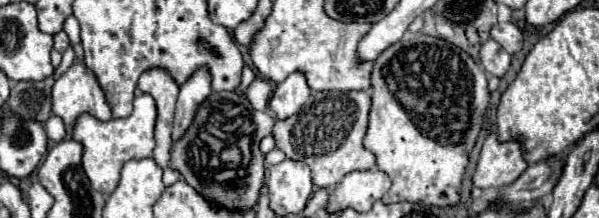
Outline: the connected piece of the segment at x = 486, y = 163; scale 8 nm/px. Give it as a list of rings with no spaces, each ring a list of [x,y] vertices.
[[[491,133],[481,149],[473,183],[481,189],[505,187],[525,173],[527,161],[523,159],[523,145],[519,141],[501,143]]]

